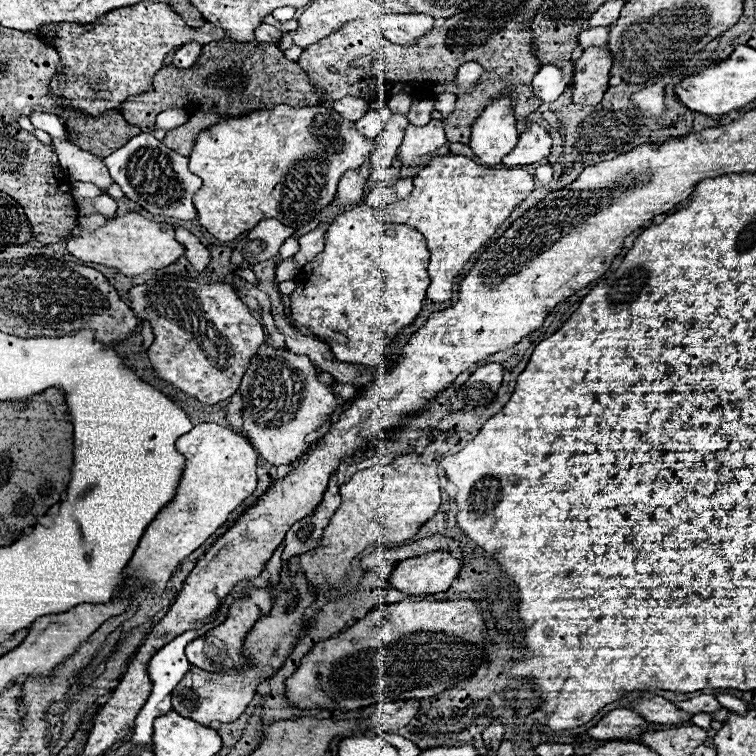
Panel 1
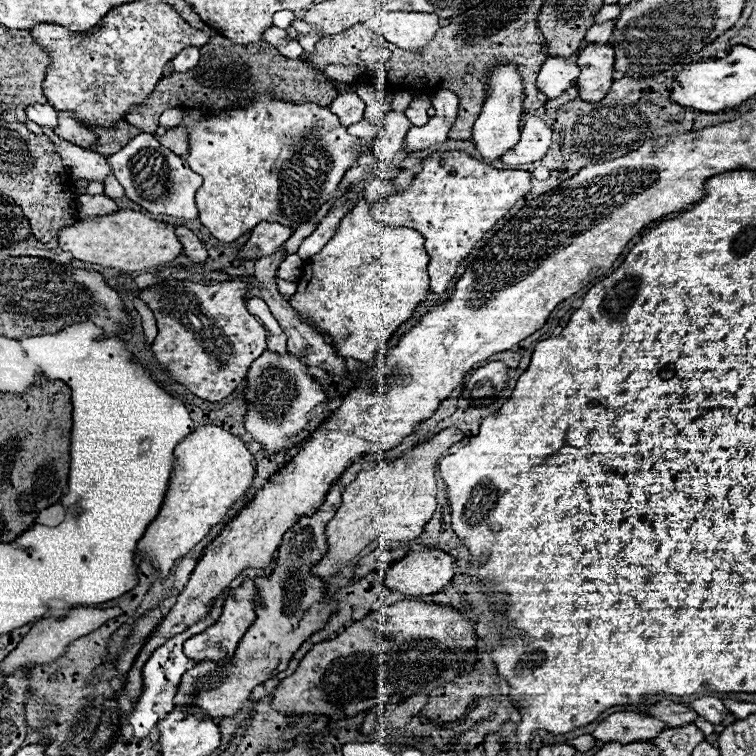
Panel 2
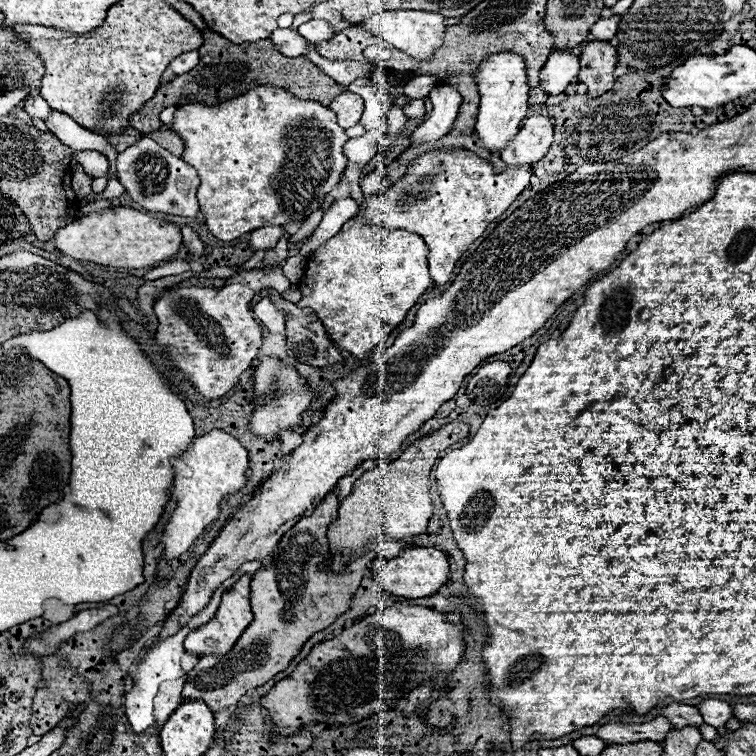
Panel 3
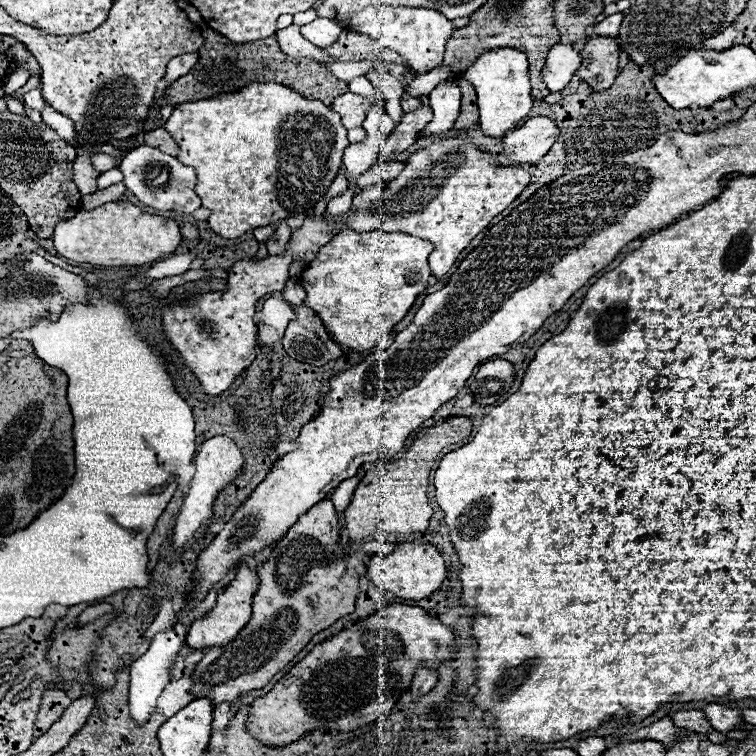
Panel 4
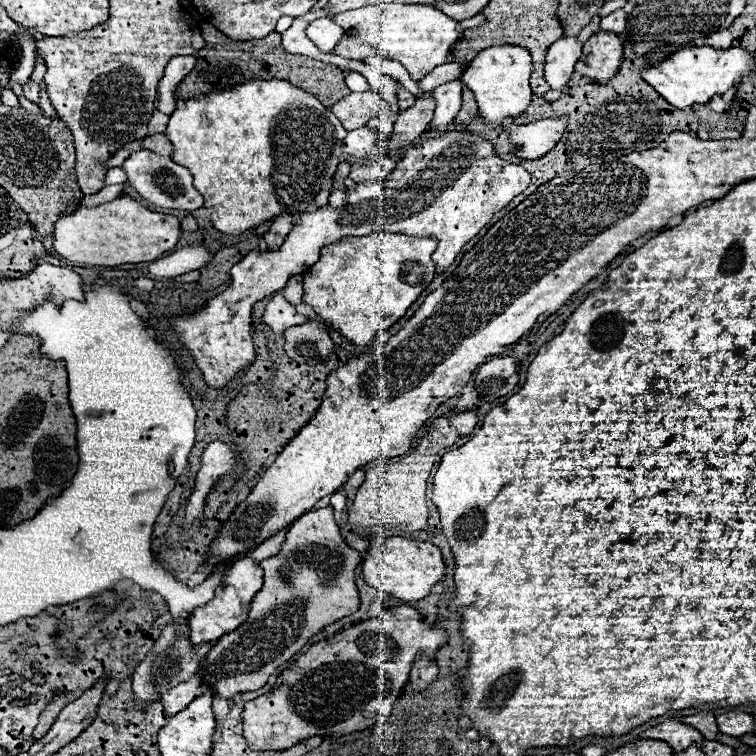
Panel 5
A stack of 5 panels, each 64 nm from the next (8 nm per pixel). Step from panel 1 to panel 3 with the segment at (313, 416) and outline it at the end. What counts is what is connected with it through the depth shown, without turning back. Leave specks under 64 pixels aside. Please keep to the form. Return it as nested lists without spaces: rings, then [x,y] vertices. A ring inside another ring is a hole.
[[[260,358],[256,366],[256,380],[254,380],[254,394],[256,394],[256,410],[250,420],[250,430],[256,436],[274,440],[282,430],[290,430],[300,426],[302,412],[312,404],[316,394],[308,388],[306,380],[296,372],[296,368],[286,366],[278,358]]]

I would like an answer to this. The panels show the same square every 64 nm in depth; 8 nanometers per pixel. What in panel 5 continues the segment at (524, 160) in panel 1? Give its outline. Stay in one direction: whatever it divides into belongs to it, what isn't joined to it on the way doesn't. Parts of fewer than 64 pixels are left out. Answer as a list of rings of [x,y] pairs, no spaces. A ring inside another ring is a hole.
[[[542,118],[524,126],[514,124],[510,128],[510,142],[516,146],[516,156],[526,160],[538,160],[546,156],[566,132],[568,118]]]

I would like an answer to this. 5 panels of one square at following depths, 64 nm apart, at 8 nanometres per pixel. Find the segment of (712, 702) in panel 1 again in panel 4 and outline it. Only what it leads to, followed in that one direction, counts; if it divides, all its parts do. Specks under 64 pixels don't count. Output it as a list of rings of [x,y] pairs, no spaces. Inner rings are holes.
[[[708,704],[704,708],[704,714],[706,714],[706,718],[710,720],[710,724],[718,732],[732,732],[732,730],[738,730],[738,726],[746,724],[746,720],[742,718],[740,710],[726,708],[722,704]]]

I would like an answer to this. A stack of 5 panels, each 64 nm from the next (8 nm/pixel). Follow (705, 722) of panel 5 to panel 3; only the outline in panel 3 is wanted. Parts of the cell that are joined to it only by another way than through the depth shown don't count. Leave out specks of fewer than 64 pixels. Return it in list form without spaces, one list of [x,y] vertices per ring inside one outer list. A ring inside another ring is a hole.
[[[672,702],[670,706],[664,706],[662,716],[666,716],[674,728],[684,728],[684,726],[700,728],[704,724],[696,706],[684,706],[684,704],[676,704],[676,702]]]

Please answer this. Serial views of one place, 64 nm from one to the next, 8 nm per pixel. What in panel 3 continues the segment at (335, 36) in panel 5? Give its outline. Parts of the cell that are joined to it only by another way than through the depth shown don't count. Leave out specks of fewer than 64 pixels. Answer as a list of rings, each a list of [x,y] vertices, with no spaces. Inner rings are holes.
[[[310,20],[306,24],[302,24],[300,28],[302,36],[312,42],[312,44],[320,44],[320,42],[328,42],[334,38],[334,28],[326,22],[326,20]]]

